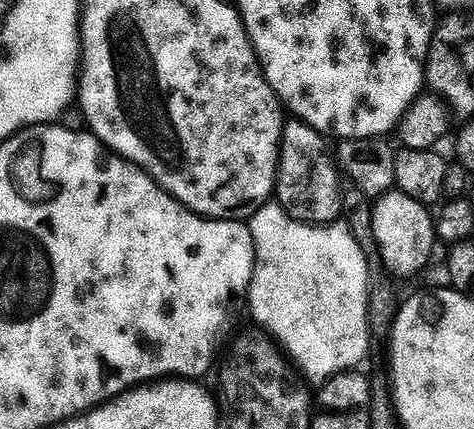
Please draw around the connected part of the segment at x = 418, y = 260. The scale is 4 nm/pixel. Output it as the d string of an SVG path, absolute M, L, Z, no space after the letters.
M397 191L385 193L372 205L372 231L376 235L376 243L380 247L382 264L395 278L414 277L430 261L434 253L436 238L434 235L435 218L427 206L416 203L416 199L408 199L408 195Z

